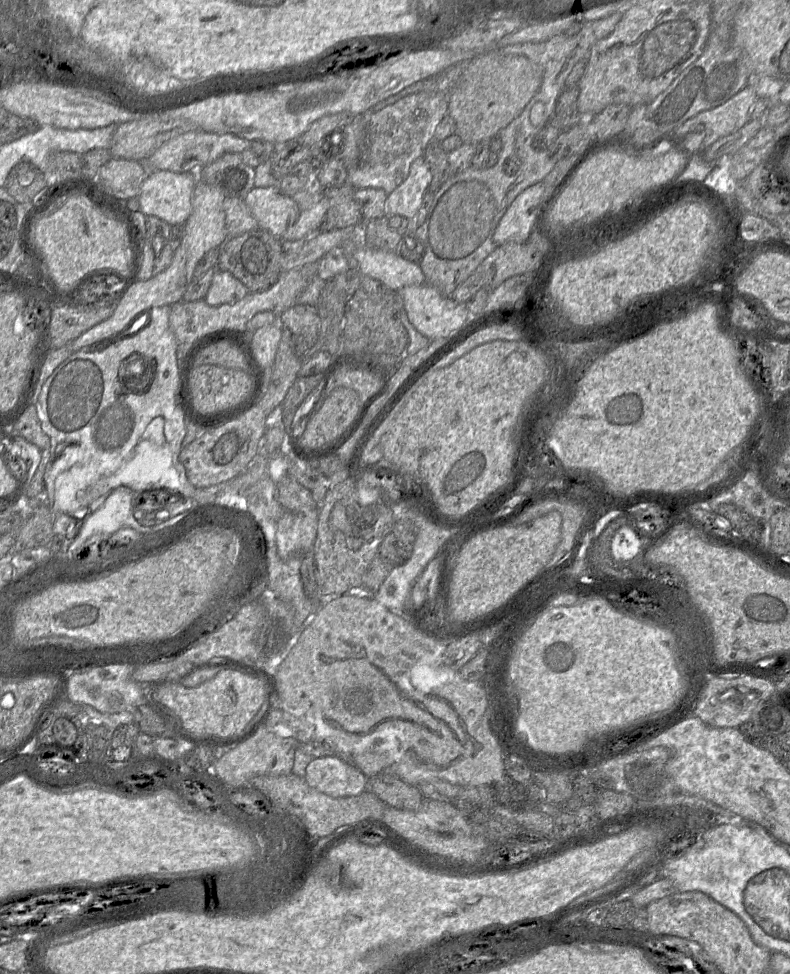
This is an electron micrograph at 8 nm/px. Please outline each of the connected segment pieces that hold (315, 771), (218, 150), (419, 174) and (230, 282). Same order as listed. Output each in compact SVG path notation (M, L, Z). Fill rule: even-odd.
M337 755L313 759L304 778L311 788L333 798L358 796L368 789L368 778Z
M194 130L164 143L149 157L148 165L152 170L167 170L175 173L197 172L227 153L241 154L246 149L250 149L250 141L236 135Z
M422 157L417 158L410 167L408 177L391 193L385 202L386 216L398 215L412 219L431 182L431 173Z
M217 271L204 298L209 305L235 303L249 293L230 272Z

